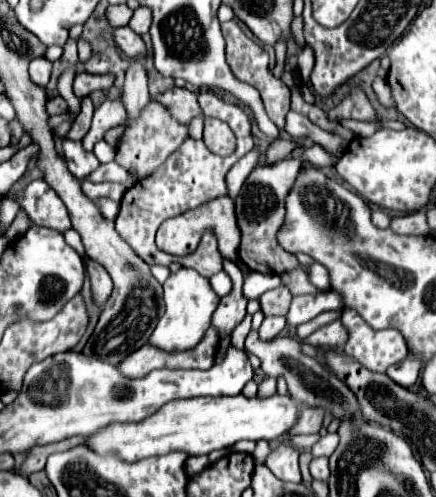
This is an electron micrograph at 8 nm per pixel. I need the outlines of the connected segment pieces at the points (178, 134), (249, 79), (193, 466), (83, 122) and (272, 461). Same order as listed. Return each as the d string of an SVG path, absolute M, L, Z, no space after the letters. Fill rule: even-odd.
M150 101L146 105L146 109L142 111L140 119L134 121L132 127L126 131L126 135L122 137L120 149L116 151L116 161L126 169L130 169L130 167L138 169L138 177L142 179L144 175L150 175L154 171L154 167L158 167L158 163L164 163L164 159L182 145L182 139L186 139L186 135L188 135L186 125L174 123L174 119L170 119L170 113L166 111L166 107L162 107L156 101Z
M226 21L226 23L222 23L222 35L224 35L224 39L226 39L226 57L228 57L228 61L230 61L232 73L234 73L240 81L244 81L244 83L248 83L248 85L252 85L252 87L256 87L256 89L260 91L262 103L264 103L264 107L266 107L266 113L268 113L270 119L278 125L278 129L284 129L284 117L286 117L286 113L290 111L290 89L284 85L282 79L278 79L278 77L272 75L272 71L270 71L270 67L268 67L268 53L266 53L258 43L254 43L252 39L248 39L248 37L242 33L242 29L238 27L236 21Z
M188 457L186 459L186 465L184 465L184 471L186 471L186 475L188 477L192 477L192 475L196 475L198 471L202 471L202 469L206 469L208 467L208 457Z
M84 97L84 99L82 99L82 111L80 111L80 115L76 117L76 121L72 123L70 131L66 133L66 139L82 139L82 137L88 133L88 129L90 129L92 113L94 113L94 105L92 105L90 97Z
M280 443L276 445L270 455L266 457L264 465L282 481L302 481L302 475L300 475L300 467L298 467L298 457L300 457L300 451L296 447L292 447L290 443Z

